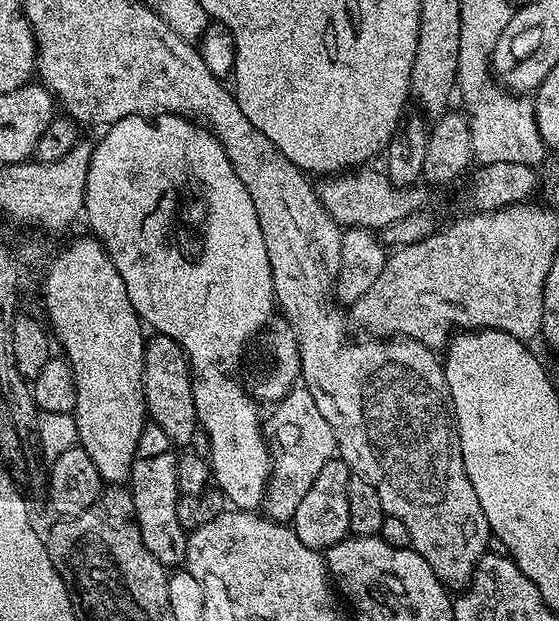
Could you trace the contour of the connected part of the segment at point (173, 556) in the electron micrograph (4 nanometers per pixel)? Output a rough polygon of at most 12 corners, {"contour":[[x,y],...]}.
{"contour":[[145,424],[130,492],[146,551],[183,566],[177,456],[162,427]]}

